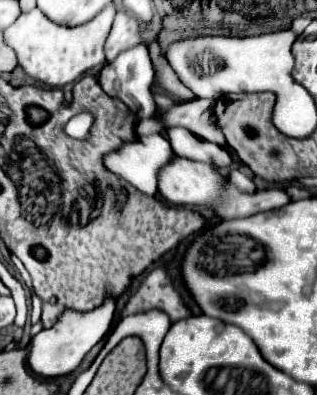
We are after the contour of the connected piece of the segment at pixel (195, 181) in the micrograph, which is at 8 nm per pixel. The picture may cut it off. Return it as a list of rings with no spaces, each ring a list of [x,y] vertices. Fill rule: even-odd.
[[[172,154],[166,166],[158,172],[158,192],[176,206],[206,206],[210,208],[218,218],[230,220],[230,218],[246,218],[250,214],[266,212],[280,208],[290,202],[288,194],[280,188],[268,188],[268,190],[256,190],[256,192],[242,192],[238,190],[230,178],[220,174],[220,168],[212,162],[196,162],[182,158],[178,154]]]

